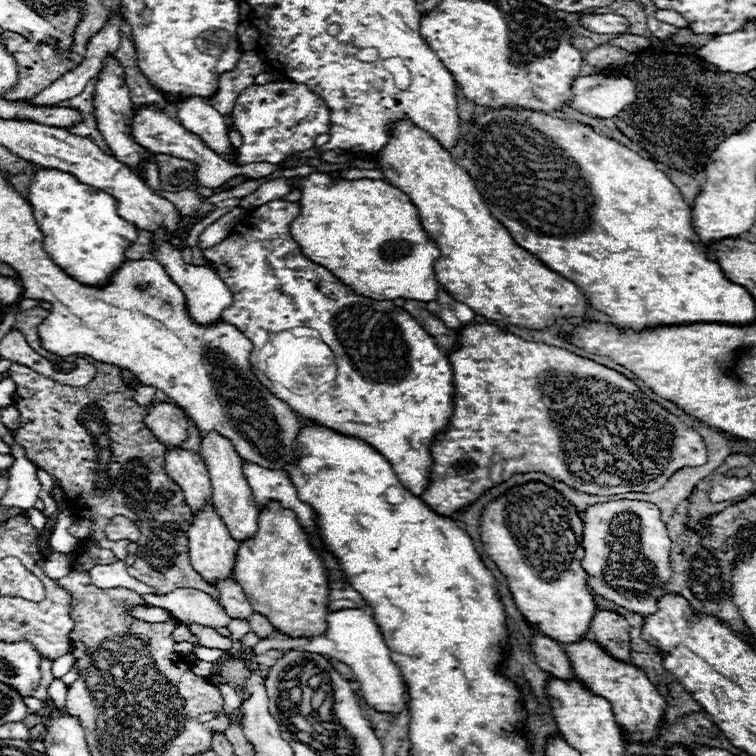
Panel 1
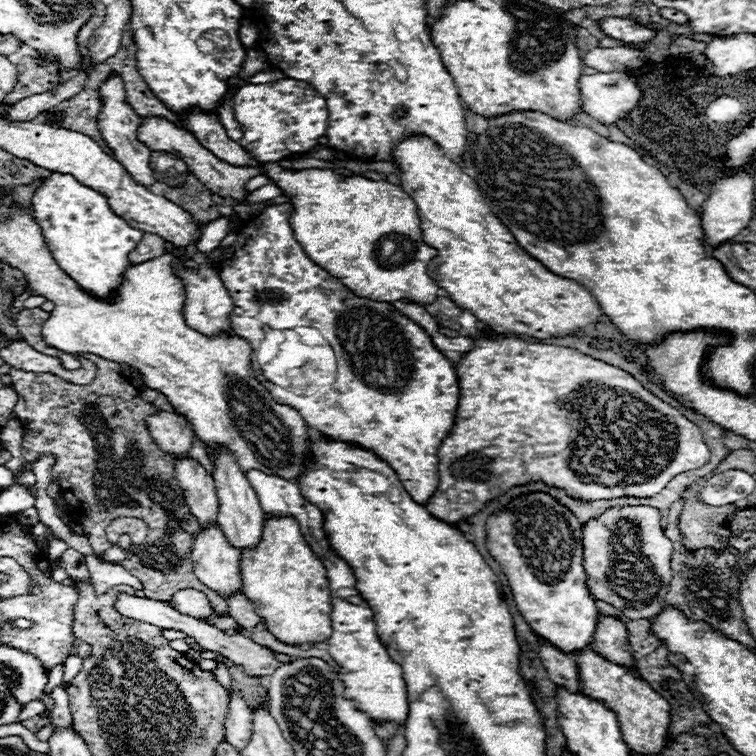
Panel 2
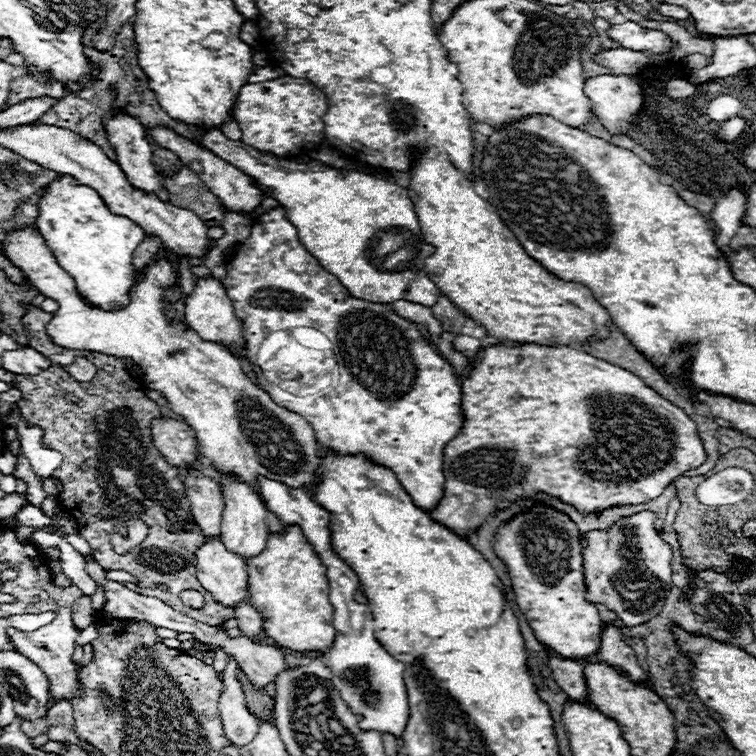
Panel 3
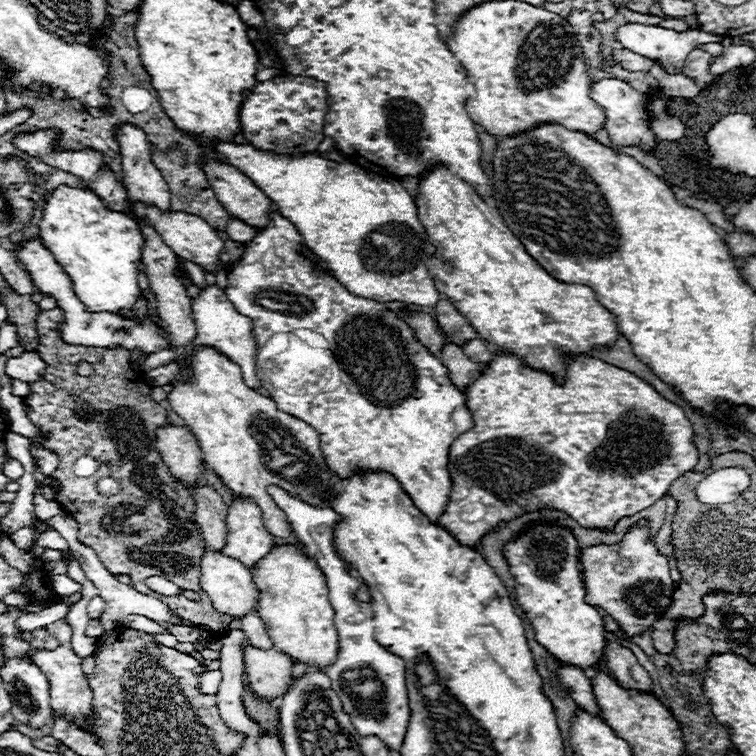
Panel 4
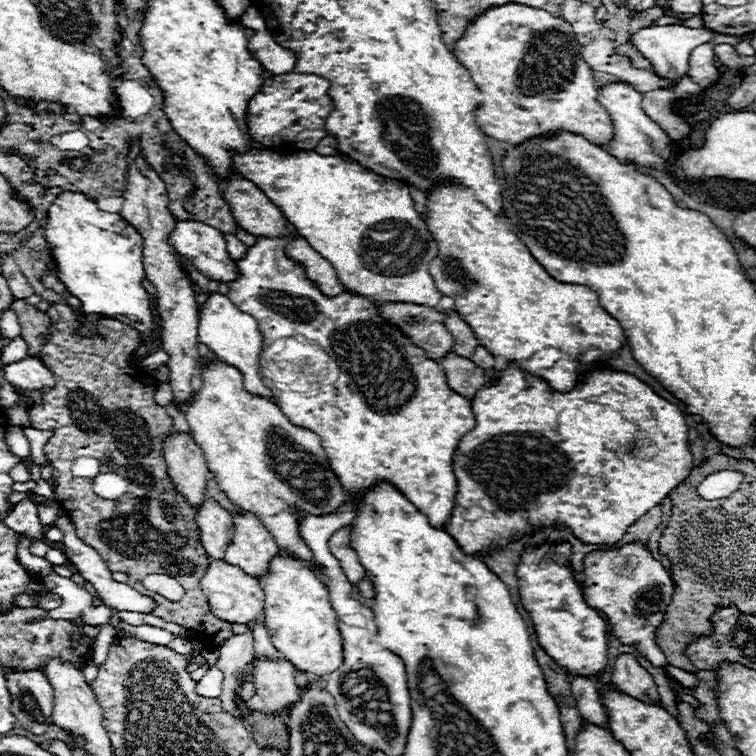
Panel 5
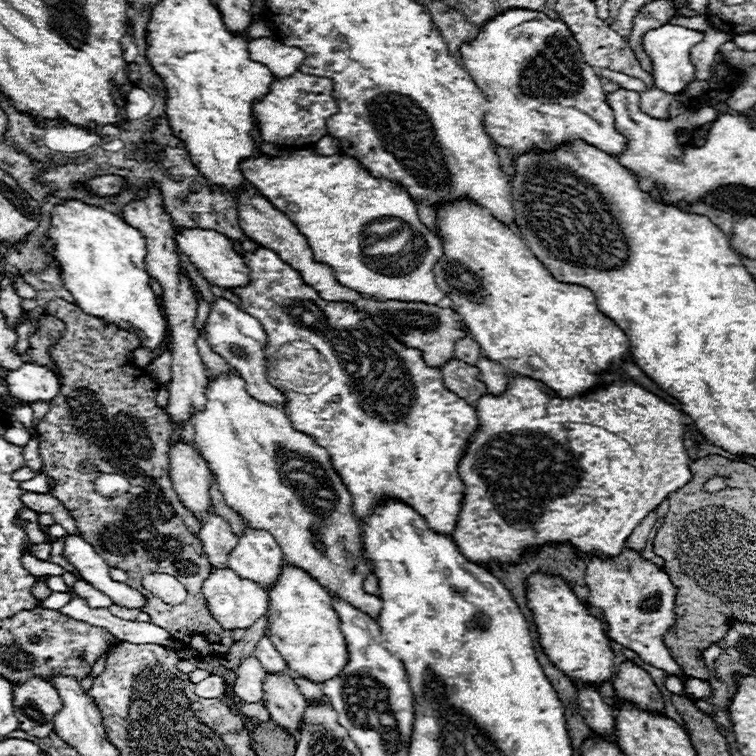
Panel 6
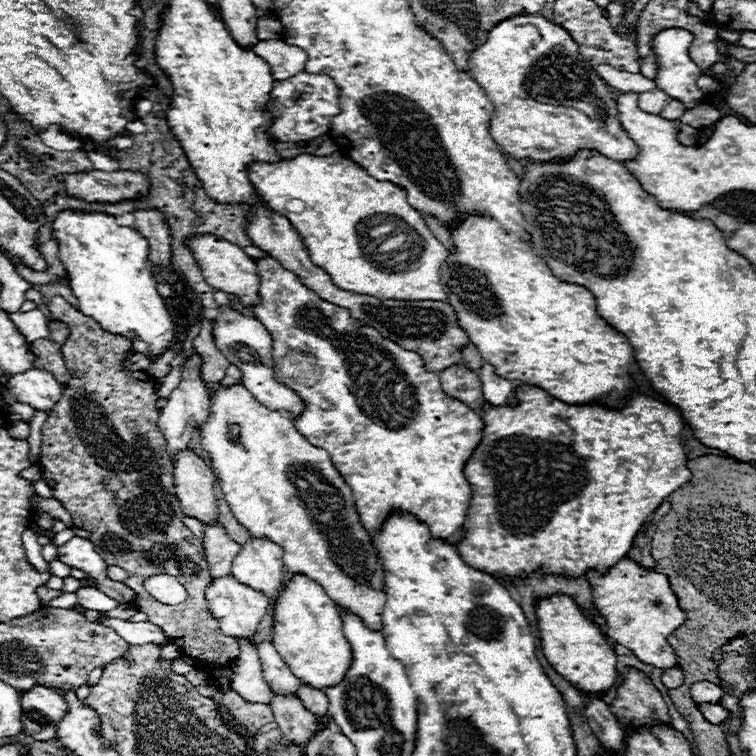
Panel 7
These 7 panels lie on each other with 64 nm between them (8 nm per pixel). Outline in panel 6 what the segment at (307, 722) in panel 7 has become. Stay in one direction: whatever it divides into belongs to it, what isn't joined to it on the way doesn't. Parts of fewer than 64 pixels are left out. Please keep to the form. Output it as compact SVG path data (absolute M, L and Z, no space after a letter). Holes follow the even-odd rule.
M290 672L284 676L268 674L264 680L264 706L268 708L272 720L290 736L300 730L306 710L306 700L292 680Z

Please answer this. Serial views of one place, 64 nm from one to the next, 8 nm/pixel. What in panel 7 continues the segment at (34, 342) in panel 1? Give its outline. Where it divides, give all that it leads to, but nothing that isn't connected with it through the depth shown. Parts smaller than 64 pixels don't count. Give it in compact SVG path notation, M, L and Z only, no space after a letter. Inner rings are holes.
M60 296L52 298L52 300L48 302L48 308L50 308L50 312L52 312L58 320L66 322L68 328L70 328L70 336L68 336L64 348L62 348L62 356L64 356L64 360L66 360L66 368L68 368L70 374L72 374L72 380L66 384L60 402L54 406L52 414L48 416L48 420L46 420L44 426L42 426L42 474L44 474L44 478L46 478L46 480L54 480L54 490L52 490L52 492L54 492L54 496L64 504L64 508L70 512L74 526L92 532L90 542L96 546L96 552L102 556L102 560L106 560L108 566L120 566L120 568L124 568L124 570L128 572L128 580L126 580L124 584L136 592L136 602L134 602L136 610L138 610L138 612L144 612L144 614L148 616L148 622L152 622L152 624L156 624L158 628L162 628L164 636L166 636L172 644L176 644L188 658L192 658L192 660L196 662L196 668L198 668L198 670L204 670L204 672L210 674L214 666L222 666L222 668L224 668L224 666L230 666L230 664L238 658L240 648L238 648L238 642L236 642L234 638L224 636L224 634L220 632L218 622L212 618L212 614L210 614L210 610L208 610L208 602L206 602L206 598L204 598L204 592L206 592L206 588L208 588L208 584L210 584L210 580L212 580L212 578L210 578L210 572L208 572L206 554L204 554L204 526L202 526L196 518L190 518L190 516L186 516L186 514L180 510L180 502L178 502L178 498L176 498L176 494L174 494L174 466L172 466L172 458L166 454L166 438L158 432L158 426L156 426L156 422L154 422L154 420L158 418L158 412L156 412L156 396L154 396L154 382L152 382L152 378L150 378L146 372L130 372L130 370L124 370L124 368L122 368L122 362L124 362L124 360L128 358L128 354L132 352L132 346L130 346L132 342L130 342L130 340L126 340L124 336L118 336L118 334L104 332L94 318L84 316L82 312L74 310L74 308L72 308L64 298L60 298ZM110 478L120 478L120 480L124 482L124 486L122 486L120 490L116 490L116 492L106 490L106 480L110 480ZM156 574L176 576L176 578L184 584L184 588L186 588L186 592L188 592L188 598L186 598L182 604L174 604L174 606L162 604L162 602L158 602L156 598L152 598L152 596L144 590L144 580L146 580L148 576L156 576Z

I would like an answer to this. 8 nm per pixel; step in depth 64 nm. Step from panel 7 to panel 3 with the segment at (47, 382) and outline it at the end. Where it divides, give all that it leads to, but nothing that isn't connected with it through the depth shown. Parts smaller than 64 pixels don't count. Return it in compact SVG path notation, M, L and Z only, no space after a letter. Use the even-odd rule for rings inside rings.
M20 346L18 350L6 352L2 356L2 368L20 376L36 376L48 366L50 366L50 360L46 360L42 354L26 346Z

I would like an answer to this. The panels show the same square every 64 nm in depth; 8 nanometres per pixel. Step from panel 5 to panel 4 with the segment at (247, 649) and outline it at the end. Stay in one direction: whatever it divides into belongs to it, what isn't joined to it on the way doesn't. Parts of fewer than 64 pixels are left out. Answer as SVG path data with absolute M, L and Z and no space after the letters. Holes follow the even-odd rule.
M230 630L220 642L222 642L220 672L224 674L220 682L220 690L216 694L220 716L226 720L230 728L244 732L248 738L254 738L258 736L260 728L254 720L248 718L242 704L244 674L246 674L242 646L248 644L248 638L242 630Z

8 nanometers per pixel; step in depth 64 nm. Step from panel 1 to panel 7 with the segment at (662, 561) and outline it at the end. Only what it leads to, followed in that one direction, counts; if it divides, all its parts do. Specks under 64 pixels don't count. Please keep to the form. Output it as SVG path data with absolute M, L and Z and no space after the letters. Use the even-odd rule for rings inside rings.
M624 558L604 576L590 572L588 582L592 586L594 606L606 620L606 636L632 650L634 656L644 664L662 670L676 666L678 658L666 642L666 636L682 626L686 616L664 574L656 574L650 568L640 568L632 560Z

